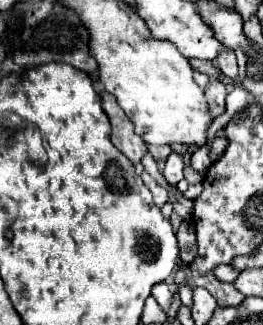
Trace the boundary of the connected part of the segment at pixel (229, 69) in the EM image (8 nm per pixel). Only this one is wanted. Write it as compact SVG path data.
M227 52L227 56L221 54L221 56L217 58L217 66L221 68L221 72L223 72L227 78L235 78L235 76L237 76L237 60L235 60L235 54L233 54L233 52Z

